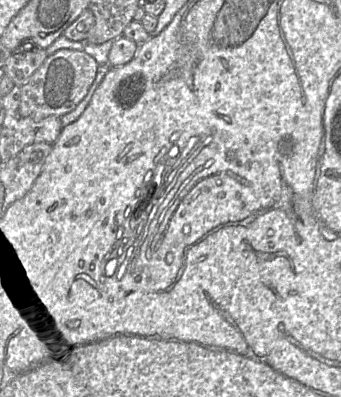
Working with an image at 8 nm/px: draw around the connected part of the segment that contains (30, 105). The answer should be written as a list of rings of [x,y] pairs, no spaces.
[[[61,49],[49,55],[43,64],[21,86],[21,101],[17,113],[21,117],[30,117],[34,120],[41,120],[49,116],[61,117],[69,113],[86,96],[95,79],[98,66],[96,60],[84,51]]]

